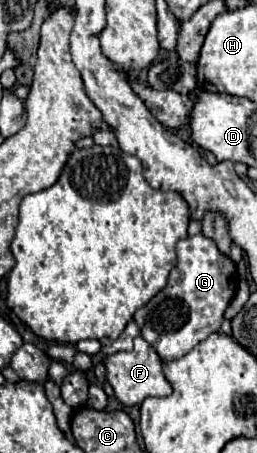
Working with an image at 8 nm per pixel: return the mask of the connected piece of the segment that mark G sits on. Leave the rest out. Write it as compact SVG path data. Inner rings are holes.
M202 233L178 241L176 253L178 263L168 277L168 285L134 315L142 337L154 347L162 361L182 357L208 335L218 331L224 319L224 309L232 301L238 285L236 265L216 249L212 239Z

